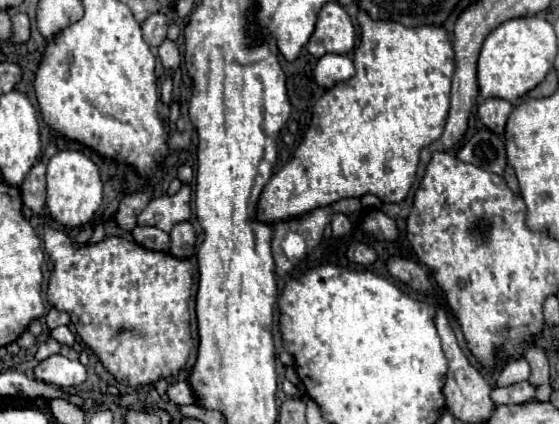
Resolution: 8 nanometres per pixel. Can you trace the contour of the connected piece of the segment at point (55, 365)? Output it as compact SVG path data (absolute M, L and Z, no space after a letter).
M52 355L44 359L42 363L38 363L38 367L34 369L34 375L36 379L50 383L54 387L60 387L60 389L78 387L88 377L86 367L80 361L70 361L62 355Z

